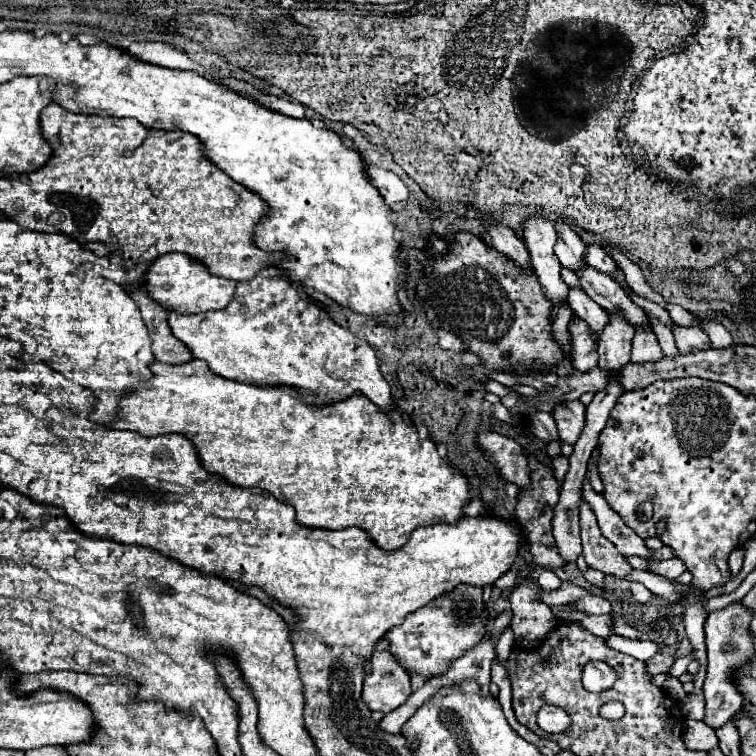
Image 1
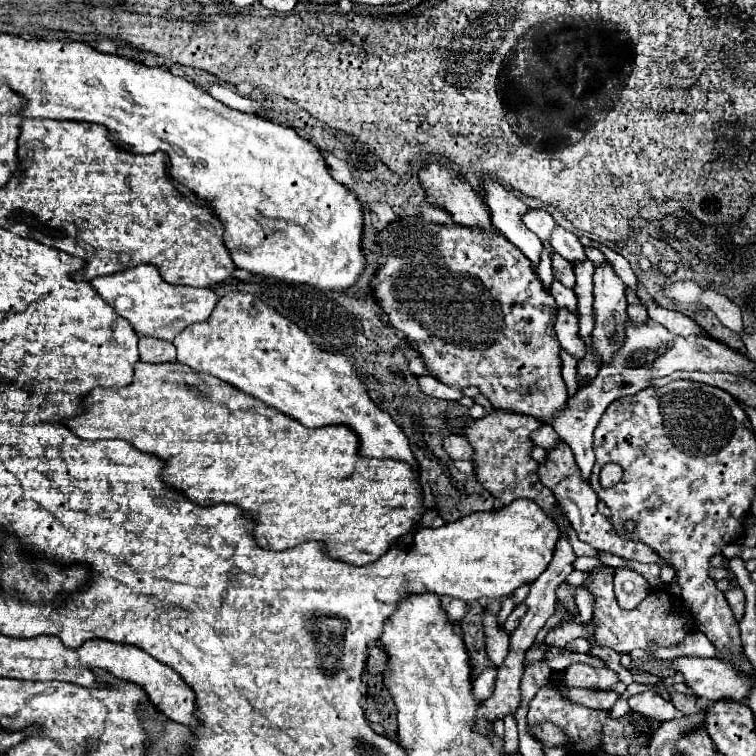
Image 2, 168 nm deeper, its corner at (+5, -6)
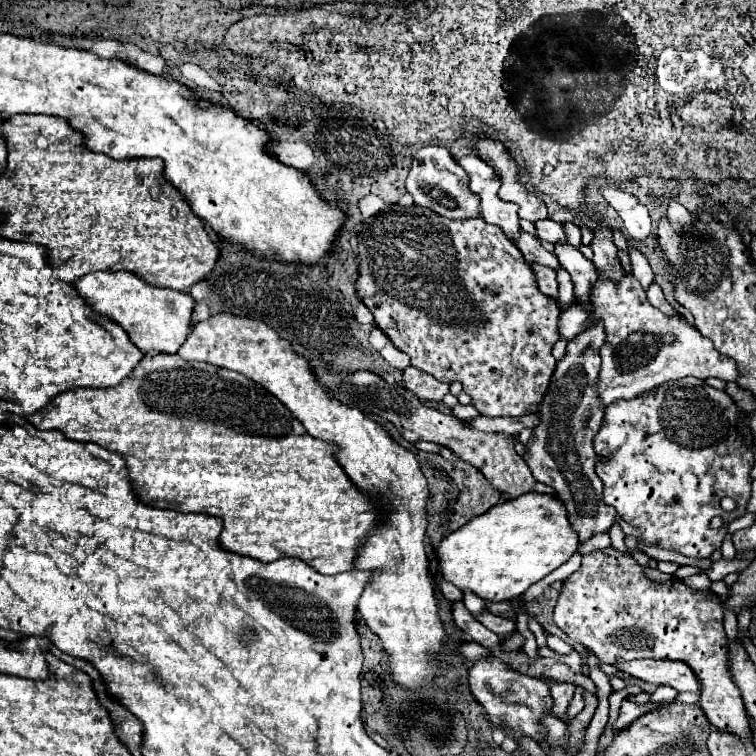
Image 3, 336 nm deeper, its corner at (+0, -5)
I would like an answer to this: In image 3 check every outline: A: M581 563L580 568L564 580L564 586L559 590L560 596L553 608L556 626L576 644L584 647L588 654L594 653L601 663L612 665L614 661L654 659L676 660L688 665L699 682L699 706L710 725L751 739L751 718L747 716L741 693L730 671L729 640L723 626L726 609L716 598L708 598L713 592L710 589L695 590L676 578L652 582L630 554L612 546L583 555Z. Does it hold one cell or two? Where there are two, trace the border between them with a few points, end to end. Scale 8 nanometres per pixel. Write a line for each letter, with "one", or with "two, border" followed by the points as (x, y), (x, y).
A: one

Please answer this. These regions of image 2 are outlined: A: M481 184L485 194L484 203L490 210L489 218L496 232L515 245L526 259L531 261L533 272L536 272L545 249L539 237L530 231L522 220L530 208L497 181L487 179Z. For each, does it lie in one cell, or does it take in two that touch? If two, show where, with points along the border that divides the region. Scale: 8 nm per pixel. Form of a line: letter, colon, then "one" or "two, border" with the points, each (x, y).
A: one

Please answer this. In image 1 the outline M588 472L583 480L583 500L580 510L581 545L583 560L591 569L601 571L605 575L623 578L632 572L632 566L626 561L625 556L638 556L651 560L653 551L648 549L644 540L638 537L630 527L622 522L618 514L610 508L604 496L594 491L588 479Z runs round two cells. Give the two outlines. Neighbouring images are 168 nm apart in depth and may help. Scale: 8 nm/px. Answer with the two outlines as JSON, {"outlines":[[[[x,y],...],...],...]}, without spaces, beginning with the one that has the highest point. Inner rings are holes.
{"outlines":[[[[586,472],[585,480],[583,480],[583,501],[594,512],[602,535],[614,544],[622,556],[638,556],[638,558],[651,560],[653,551],[646,547],[641,537],[638,537],[634,531],[630,530],[630,527],[622,522],[618,514],[610,508],[604,496],[594,491],[588,476]]],[[[582,500],[580,510],[581,545],[583,560],[591,569],[601,571],[605,575],[623,578],[632,572],[632,566],[625,556],[616,550],[614,544],[601,533],[590,506]]]]}

